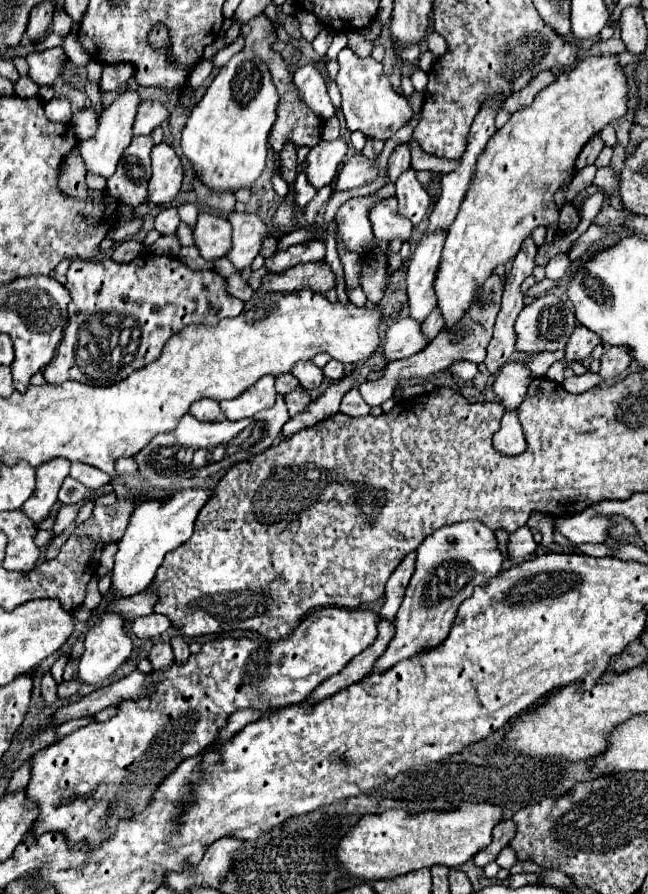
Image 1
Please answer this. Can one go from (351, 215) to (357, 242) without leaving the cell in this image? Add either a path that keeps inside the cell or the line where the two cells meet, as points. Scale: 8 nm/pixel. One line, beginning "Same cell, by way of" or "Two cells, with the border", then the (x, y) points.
Same cell, by way of (356, 229)

